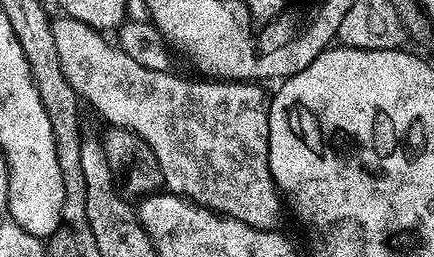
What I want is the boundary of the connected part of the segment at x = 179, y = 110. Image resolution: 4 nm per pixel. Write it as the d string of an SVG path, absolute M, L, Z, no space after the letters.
M69 17L59 18L54 23L54 36L56 37L56 53L60 53L60 69L64 69L64 77L68 81L68 85L72 85L72 89L78 94L81 100L91 103L104 118L111 124L114 129L125 129L133 131L139 139L149 148L151 154L154 155L156 161L160 165L160 173L165 190L172 195L181 195L190 200L191 203L198 203L202 207L206 207L209 211L217 211L226 215L231 215L233 219L244 221L253 227L261 227L270 229L275 226L274 223L278 219L278 203L280 207L280 192L274 185L274 178L270 172L268 165L268 95L261 91L259 84L254 81L203 81L198 79L181 79L180 76L174 75L170 71L153 71L152 69L144 69L144 65L136 65L136 61L132 61L132 57L128 57L128 53L124 53L120 49L116 49L113 42L110 43L105 34L94 28L84 25L84 21L76 21Z

